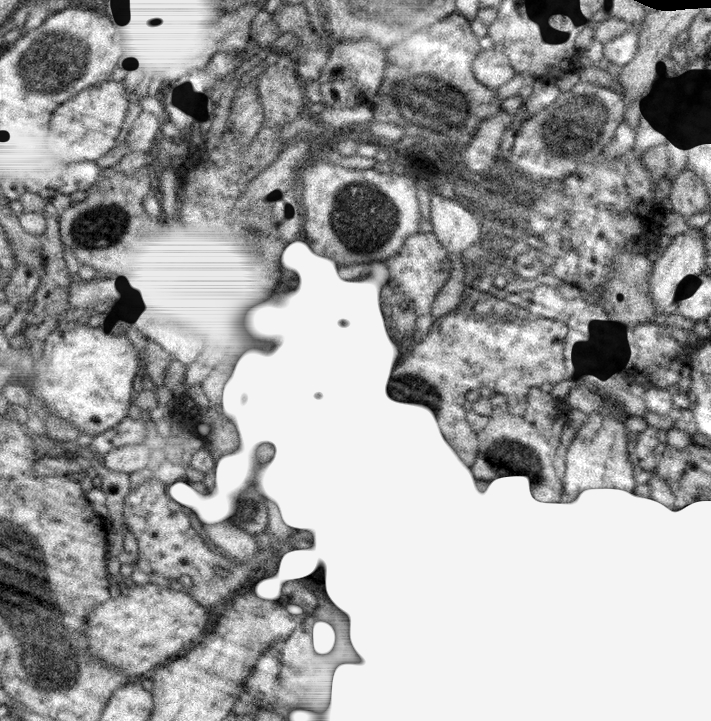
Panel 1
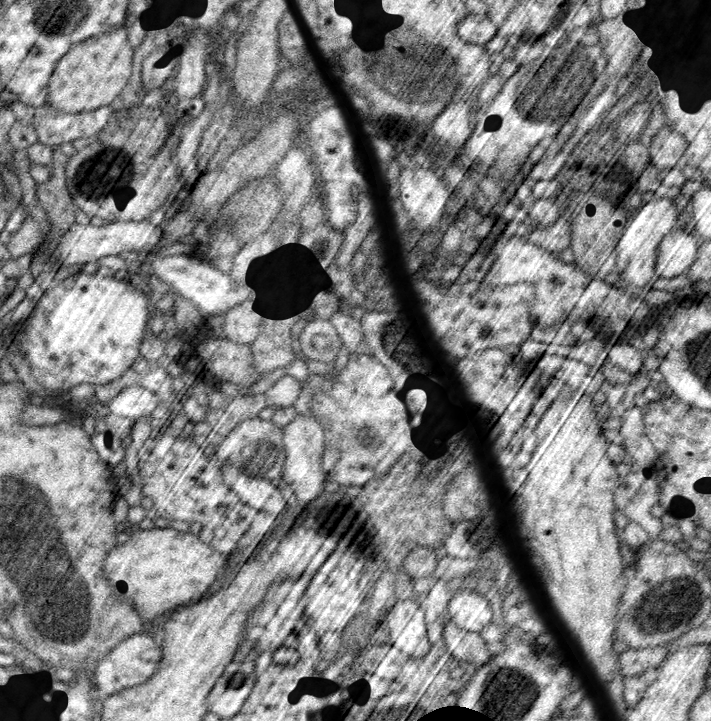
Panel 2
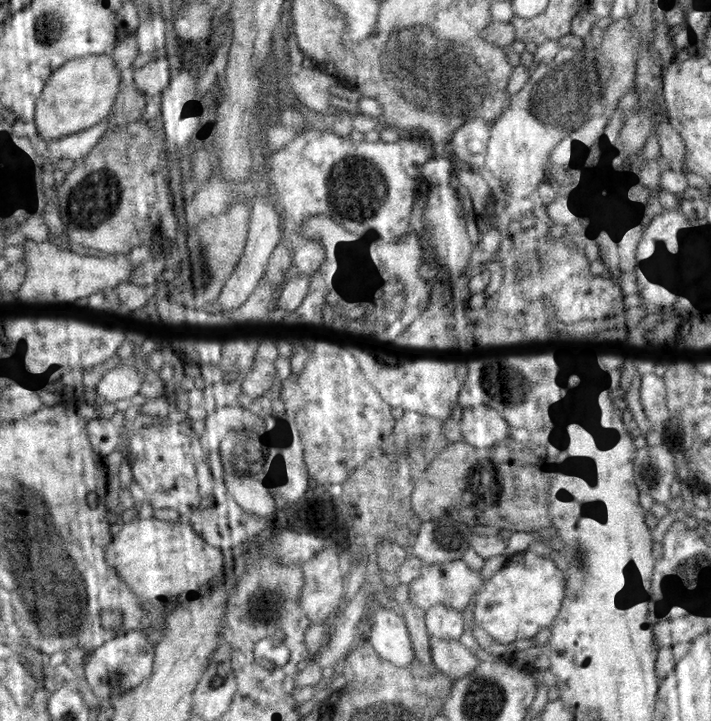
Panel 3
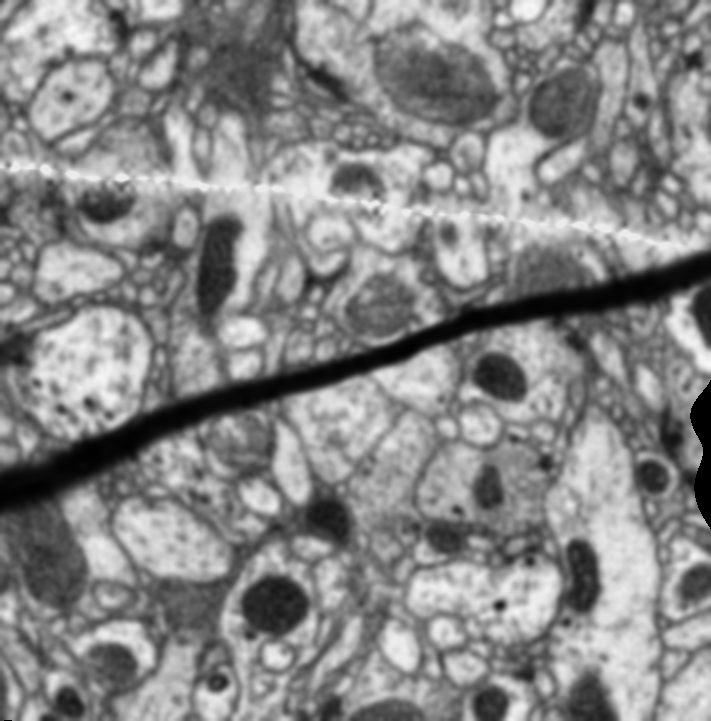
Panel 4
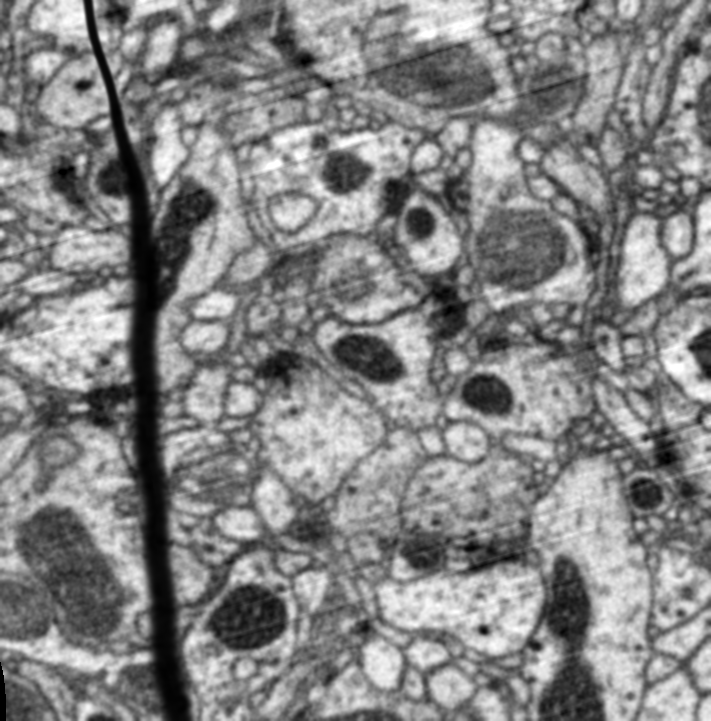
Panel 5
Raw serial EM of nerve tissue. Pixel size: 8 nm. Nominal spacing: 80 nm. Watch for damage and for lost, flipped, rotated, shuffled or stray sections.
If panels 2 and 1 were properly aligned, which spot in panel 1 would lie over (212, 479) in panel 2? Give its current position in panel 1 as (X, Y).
(201, 535)

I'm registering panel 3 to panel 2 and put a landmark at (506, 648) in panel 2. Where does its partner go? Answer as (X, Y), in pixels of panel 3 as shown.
(480, 650)

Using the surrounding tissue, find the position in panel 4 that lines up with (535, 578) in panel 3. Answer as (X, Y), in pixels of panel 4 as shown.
(539, 581)

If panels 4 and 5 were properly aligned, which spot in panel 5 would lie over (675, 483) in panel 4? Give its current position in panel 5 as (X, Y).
(667, 499)

